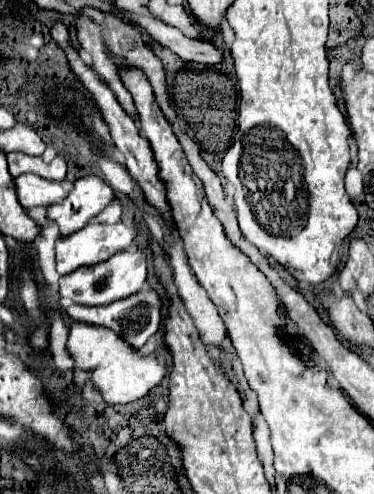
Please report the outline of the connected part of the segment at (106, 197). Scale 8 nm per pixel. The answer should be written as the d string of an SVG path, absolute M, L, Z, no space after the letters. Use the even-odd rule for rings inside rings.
M88 175L74 183L64 201L46 207L46 219L58 225L60 239L64 239L76 229L82 229L112 199L114 191L110 185L96 175Z

